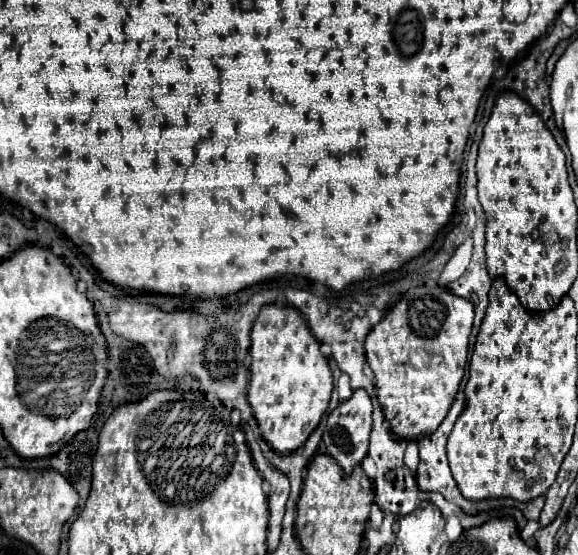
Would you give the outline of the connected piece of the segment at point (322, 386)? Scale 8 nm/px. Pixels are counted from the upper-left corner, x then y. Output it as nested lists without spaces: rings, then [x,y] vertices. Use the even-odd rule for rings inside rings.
[[[275,304],[261,308],[251,330],[249,354],[253,362],[251,362],[251,380],[249,380],[247,400],[261,428],[261,436],[277,454],[295,452],[297,448],[301,448],[301,444],[307,442],[307,438],[317,428],[323,412],[329,406],[331,390],[333,390],[333,374],[329,370],[327,358],[319,352],[319,342],[311,334],[301,312],[289,306],[275,306]]]

